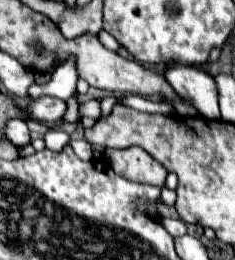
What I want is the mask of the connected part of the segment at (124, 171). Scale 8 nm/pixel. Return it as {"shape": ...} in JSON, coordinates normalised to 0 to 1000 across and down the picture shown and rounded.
{"shape":[[[553,562],[528,577],[451,577],[443,608],[477,638],[477,654],[562,700],[604,708],[664,708],[681,715],[681,769],[702,788],[740,792],[749,777],[749,735],[702,715],[706,646],[681,638],[630,585],[613,585],[587,562]]]}

